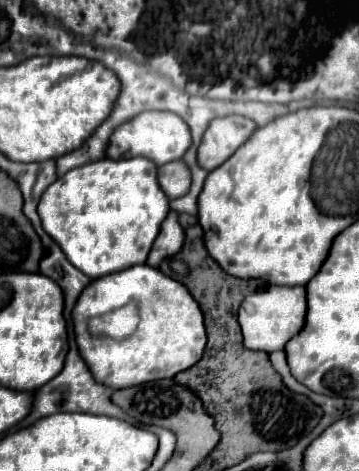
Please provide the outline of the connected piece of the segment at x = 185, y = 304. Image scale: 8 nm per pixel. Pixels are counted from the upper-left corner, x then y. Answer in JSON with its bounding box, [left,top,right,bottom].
[73,265,207,389]

